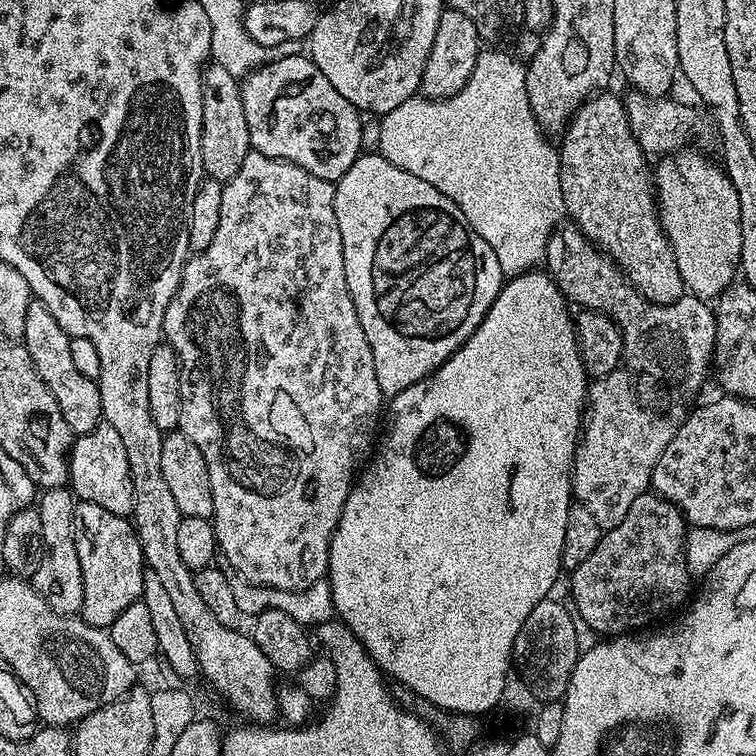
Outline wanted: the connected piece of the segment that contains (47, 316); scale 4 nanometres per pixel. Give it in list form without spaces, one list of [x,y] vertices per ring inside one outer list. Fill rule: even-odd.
[[[33,302],[28,305],[22,337],[24,349],[34,362],[34,370],[38,370],[38,378],[42,378],[50,394],[54,394],[54,402],[58,402],[58,410],[62,410],[62,418],[66,418],[66,426],[70,426],[70,430],[76,436],[81,436],[102,423],[104,411],[100,385],[97,381],[86,378],[86,374],[81,374],[76,369],[70,354],[71,341],[72,337],[66,330],[62,330],[62,326],[58,326],[58,318],[54,318],[54,314],[50,314],[50,310],[46,310],[44,304]]]

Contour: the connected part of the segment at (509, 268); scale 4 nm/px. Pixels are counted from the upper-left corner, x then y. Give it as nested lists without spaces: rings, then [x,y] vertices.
[[[481,51],[478,62],[462,90],[458,94],[447,98],[413,98],[402,102],[402,106],[394,106],[394,110],[383,113],[380,120],[380,148],[379,155],[385,156],[394,166],[406,170],[406,174],[414,174],[414,178],[422,178],[422,182],[430,182],[434,190],[446,194],[466,214],[466,222],[474,226],[474,230],[498,254],[498,266],[502,266],[505,277],[511,278],[520,275],[521,272],[531,272],[537,267],[536,264],[544,256],[544,251],[548,248],[548,239],[553,239],[558,225],[565,219],[566,209],[562,198],[562,182],[559,175],[548,176],[548,144],[545,133],[540,131],[536,124],[534,114],[530,110],[530,98],[526,98],[526,74],[528,69],[525,61],[515,60],[508,52],[488,52]]]

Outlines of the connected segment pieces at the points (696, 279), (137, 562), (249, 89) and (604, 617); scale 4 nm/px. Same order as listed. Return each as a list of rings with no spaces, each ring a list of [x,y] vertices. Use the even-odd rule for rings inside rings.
[[[688,151],[670,154],[657,163],[657,168],[655,165],[654,196],[660,224],[674,250],[685,291],[710,302],[737,277],[742,246],[741,214],[737,191],[723,167],[710,166],[702,155]]]
[[[77,503],[74,510],[74,546],[78,546],[78,562],[82,565],[79,619],[95,628],[107,630],[126,606],[145,595],[146,565],[133,521],[110,514],[110,510],[102,510],[102,506]]]
[[[307,55],[283,56],[248,73],[240,85],[253,149],[302,166],[302,170],[323,180],[341,180],[362,154],[361,113],[330,86],[326,74]]]
[[[651,490],[634,498],[630,510],[626,510],[626,518],[607,529],[595,550],[573,570],[575,615],[584,619],[586,627],[611,638],[643,629],[640,628],[643,624],[658,619],[680,603],[683,605],[689,599],[690,573],[684,553],[689,531],[684,515],[666,498]]]

